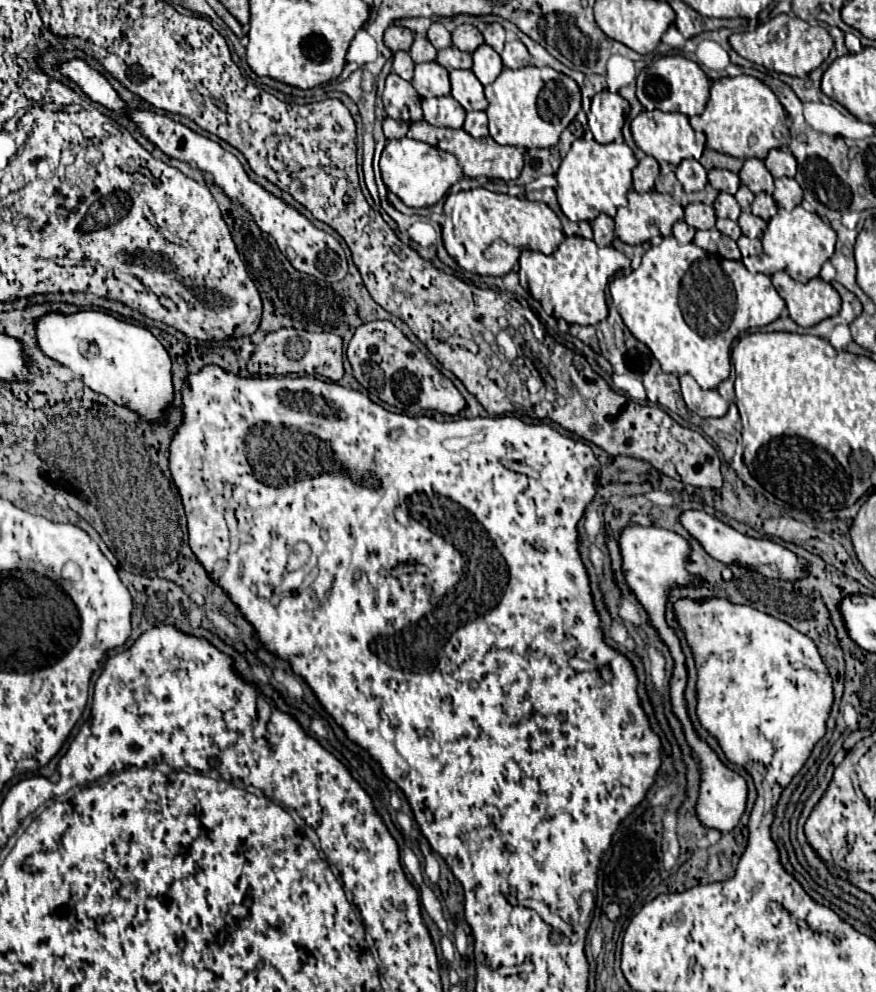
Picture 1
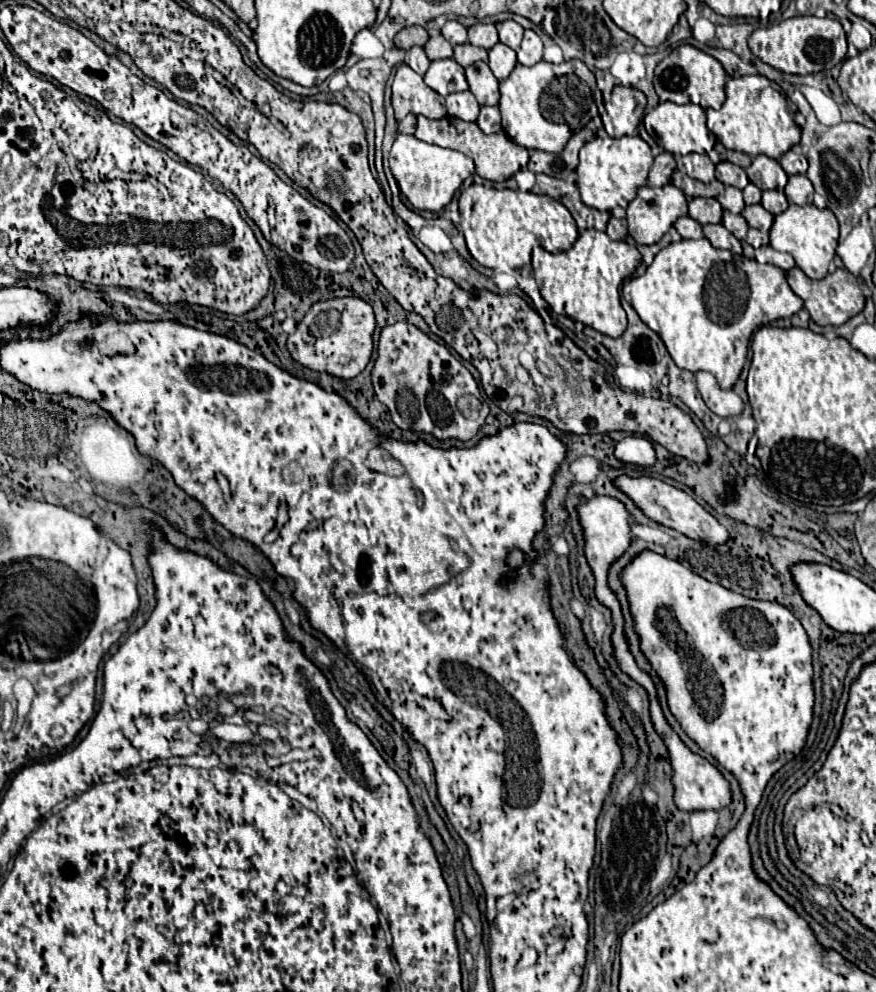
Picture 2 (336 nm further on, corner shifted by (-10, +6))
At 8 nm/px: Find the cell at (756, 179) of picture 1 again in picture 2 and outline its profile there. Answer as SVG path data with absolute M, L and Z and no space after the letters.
M756 156L746 168L746 174L750 182L756 184L760 190L782 190L788 180L780 162L768 156Z

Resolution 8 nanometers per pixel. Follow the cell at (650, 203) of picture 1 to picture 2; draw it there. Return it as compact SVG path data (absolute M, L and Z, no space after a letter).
M666 184L660 188L652 188L652 186L642 186L638 190L638 196L628 204L626 208L626 220L628 220L628 232L630 236L638 242L638 244L656 244L670 228L672 224L680 218L688 214L688 206L686 206L686 196L682 194L682 190L678 190L674 184Z

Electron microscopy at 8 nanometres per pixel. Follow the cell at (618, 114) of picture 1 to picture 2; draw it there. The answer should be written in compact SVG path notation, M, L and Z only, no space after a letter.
M615 86L611 99L605 103L606 112L599 112L603 127L612 138L637 134L644 118L647 99L640 90L626 86Z

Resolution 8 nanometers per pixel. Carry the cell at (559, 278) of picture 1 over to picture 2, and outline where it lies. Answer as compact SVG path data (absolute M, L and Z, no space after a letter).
M584 230L568 252L550 254L544 248L536 248L532 252L532 274L542 298L556 314L580 320L610 338L618 338L628 326L626 312L620 304L620 286L640 262L642 256L636 246L630 246L624 240L610 240L608 234L600 230Z

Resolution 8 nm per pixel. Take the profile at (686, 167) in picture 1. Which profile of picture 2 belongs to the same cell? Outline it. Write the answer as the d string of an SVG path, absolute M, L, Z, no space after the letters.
M690 153L683 156L683 164L688 176L705 184L715 179L716 166L708 155Z

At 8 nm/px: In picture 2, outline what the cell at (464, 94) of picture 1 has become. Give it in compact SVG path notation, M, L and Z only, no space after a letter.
M476 62L466 68L466 78L470 84L470 92L476 96L480 106L496 106L500 100L498 80L486 62Z

